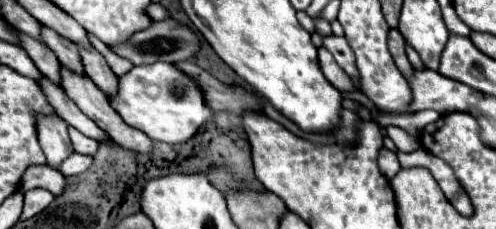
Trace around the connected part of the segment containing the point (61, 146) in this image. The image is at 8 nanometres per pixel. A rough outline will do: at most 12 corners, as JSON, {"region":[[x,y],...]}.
{"region":[[38,116],[46,164],[58,168],[74,150],[60,116]]}

